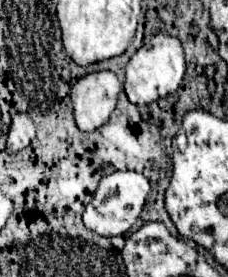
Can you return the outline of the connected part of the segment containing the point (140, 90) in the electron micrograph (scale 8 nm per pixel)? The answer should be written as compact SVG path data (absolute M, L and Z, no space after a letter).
M154 35L130 57L126 65L126 81L124 81L126 95L134 105L148 105L160 97L174 93L180 87L184 73L186 73L186 61L180 39L170 35Z

